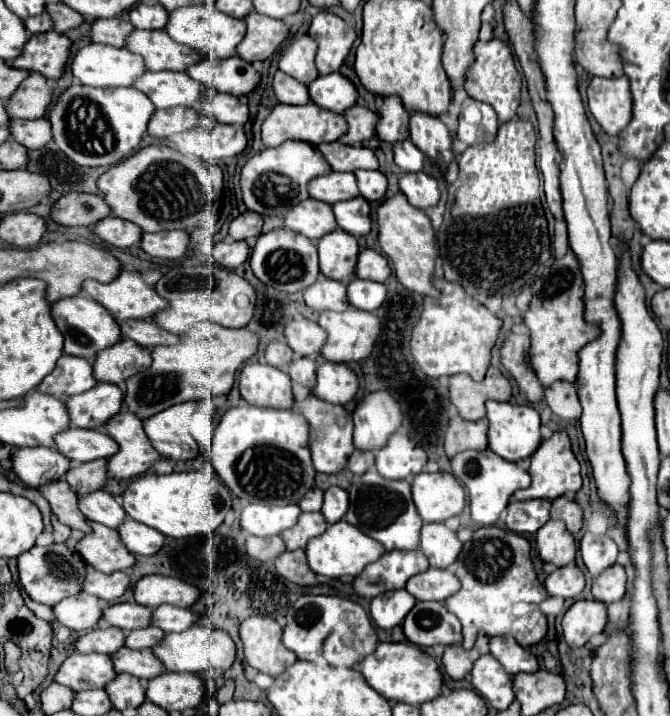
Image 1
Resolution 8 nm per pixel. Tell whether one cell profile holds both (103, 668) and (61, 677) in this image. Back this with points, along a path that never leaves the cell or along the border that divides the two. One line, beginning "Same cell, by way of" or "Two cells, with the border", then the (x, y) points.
Same cell, by way of (81, 665)

